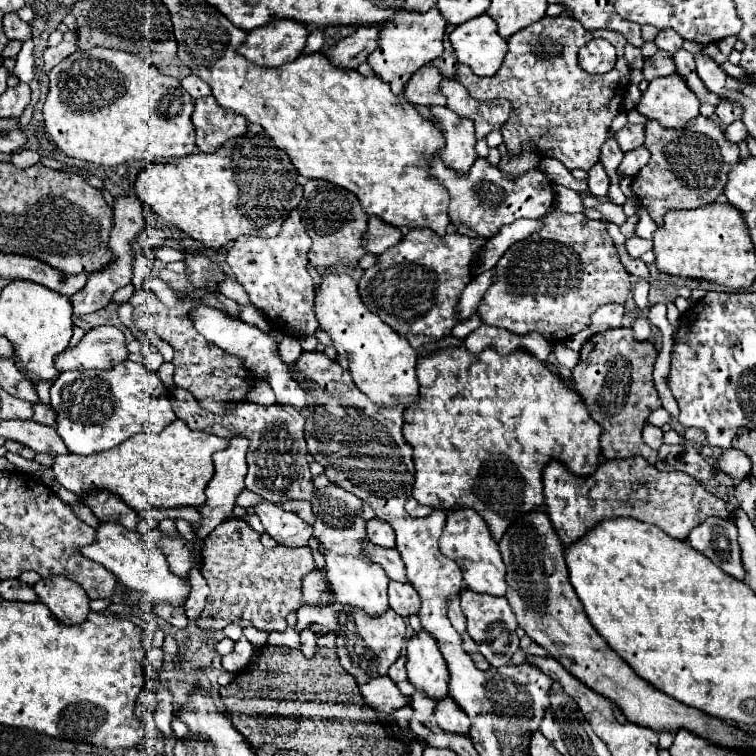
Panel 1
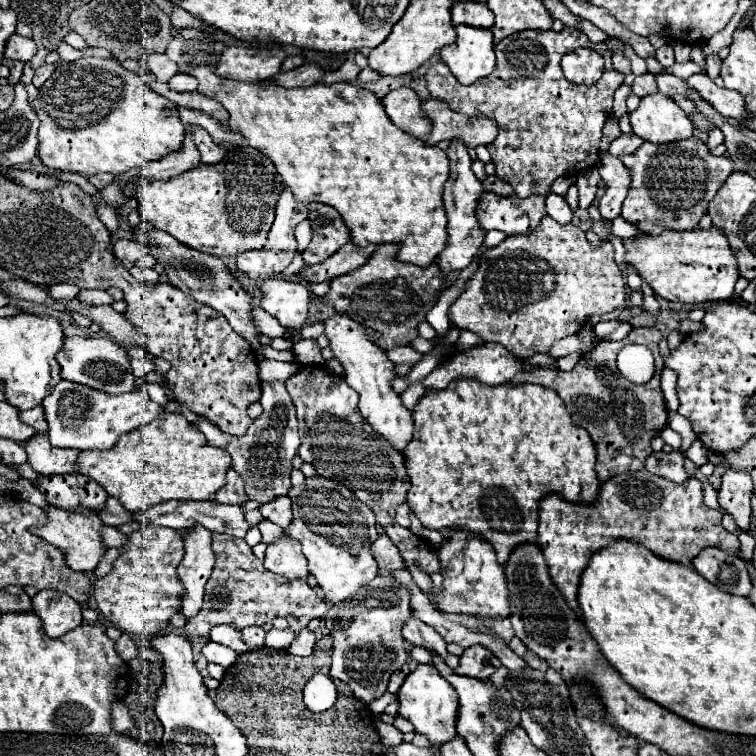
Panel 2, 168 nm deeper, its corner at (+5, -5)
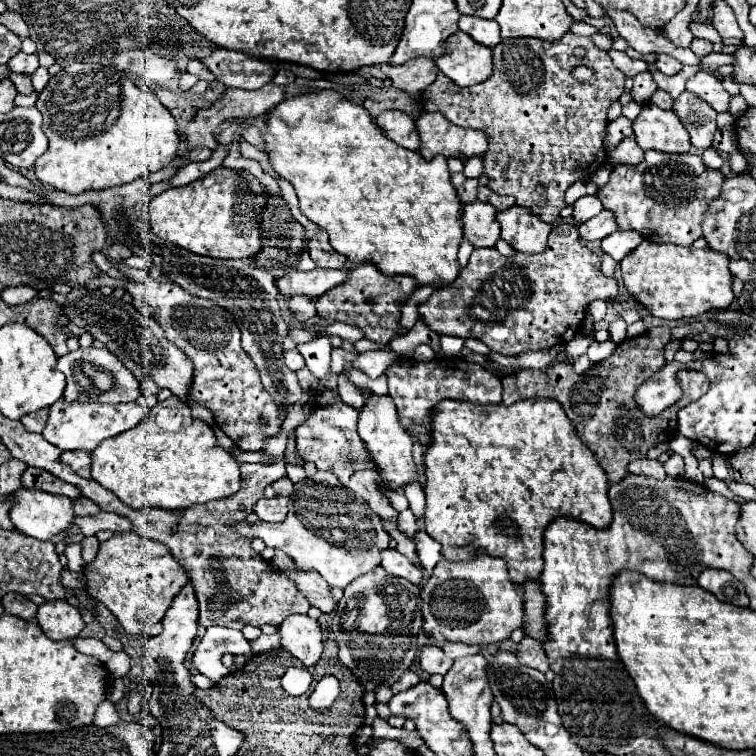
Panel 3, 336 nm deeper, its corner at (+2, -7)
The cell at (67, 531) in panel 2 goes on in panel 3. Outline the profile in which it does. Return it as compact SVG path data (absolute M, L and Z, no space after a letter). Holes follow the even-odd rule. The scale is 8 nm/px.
M21 487L11 493L9 519L17 531L39 541L49 541L71 529L71 519L75 517L71 505L69 497Z

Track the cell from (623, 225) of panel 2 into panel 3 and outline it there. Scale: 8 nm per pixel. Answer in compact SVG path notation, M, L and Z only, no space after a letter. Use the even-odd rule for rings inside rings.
M615 231L611 235L607 235L601 241L601 249L603 253L611 255L615 261L621 261L627 253L631 253L639 243L643 241L643 237L635 231Z

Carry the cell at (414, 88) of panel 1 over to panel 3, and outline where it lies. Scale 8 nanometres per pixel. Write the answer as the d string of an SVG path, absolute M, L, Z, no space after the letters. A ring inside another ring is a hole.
M385 111L379 117L375 117L377 127L399 147L417 151L419 149L419 137L415 133L415 121L401 111Z

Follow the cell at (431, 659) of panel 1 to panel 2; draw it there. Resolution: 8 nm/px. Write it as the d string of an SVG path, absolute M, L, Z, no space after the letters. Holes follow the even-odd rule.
M418 663L418 667L406 677L404 685L398 691L400 709L398 715L408 719L418 733L426 735L432 745L440 747L448 739L456 735L456 715L458 715L458 699L452 685L440 677L438 669L430 663Z

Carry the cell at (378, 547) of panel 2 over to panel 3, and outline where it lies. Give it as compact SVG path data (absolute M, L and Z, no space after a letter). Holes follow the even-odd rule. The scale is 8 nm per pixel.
M385 549L383 557L381 557L381 567L389 573L393 573L395 577L403 577L415 585L421 583L423 579L423 571L407 557L403 557L401 553L397 553L395 549Z

